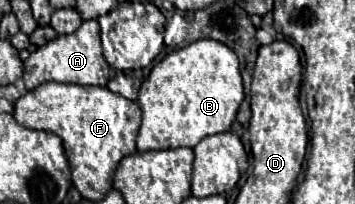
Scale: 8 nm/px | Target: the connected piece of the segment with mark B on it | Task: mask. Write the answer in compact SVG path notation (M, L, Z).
M197 40L169 52L153 66L149 78L143 80L139 88L137 104L143 112L143 124L137 136L137 150L195 148L205 136L231 130L243 96L239 60L225 44L217 40Z

